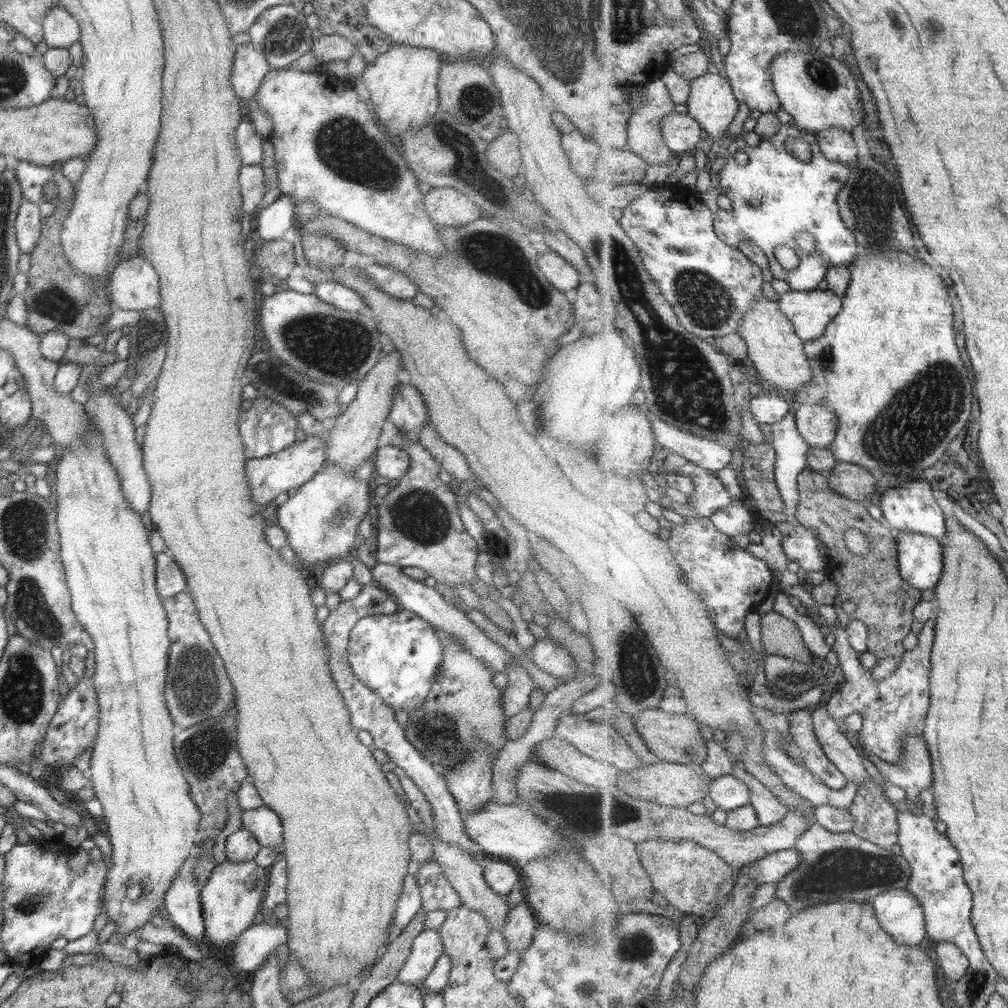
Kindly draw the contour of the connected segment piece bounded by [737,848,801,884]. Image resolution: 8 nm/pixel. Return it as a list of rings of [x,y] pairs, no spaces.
[[[796,848],[777,851],[740,868],[737,876],[748,874],[760,884],[780,883],[800,862],[800,852]]]

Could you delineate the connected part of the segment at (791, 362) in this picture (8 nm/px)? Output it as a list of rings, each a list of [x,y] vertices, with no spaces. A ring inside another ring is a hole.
[[[760,296],[740,322],[740,334],[748,346],[748,359],[752,361],[765,387],[776,389],[789,397],[797,394],[814,377],[807,358],[805,341],[796,333],[794,323],[782,311],[778,301]]]

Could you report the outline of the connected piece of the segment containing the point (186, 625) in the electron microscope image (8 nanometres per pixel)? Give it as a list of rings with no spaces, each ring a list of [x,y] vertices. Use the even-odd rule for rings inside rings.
[[[181,591],[169,598],[160,598],[160,601],[168,621],[169,650],[163,695],[171,720],[176,728],[181,729],[223,716],[233,703],[234,691],[225,674],[222,661],[197,618],[190,594]]]

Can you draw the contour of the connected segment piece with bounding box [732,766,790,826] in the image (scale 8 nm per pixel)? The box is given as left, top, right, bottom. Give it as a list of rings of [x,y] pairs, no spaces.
[[[742,766],[736,767],[732,774],[746,782],[751,789],[751,805],[756,808],[760,826],[771,826],[781,822],[790,812],[788,806],[777,798],[758,778],[746,772]]]

